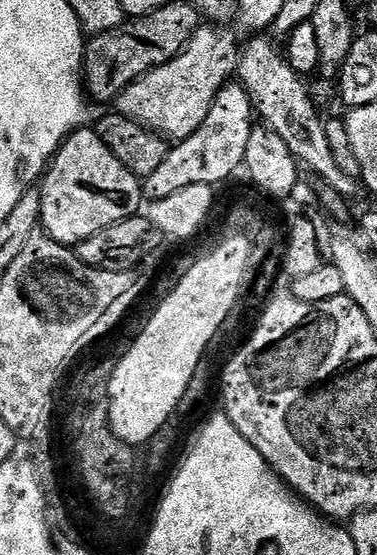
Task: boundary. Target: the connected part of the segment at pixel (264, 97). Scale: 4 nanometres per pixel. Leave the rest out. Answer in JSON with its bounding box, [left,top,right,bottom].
[239,37,359,197]

